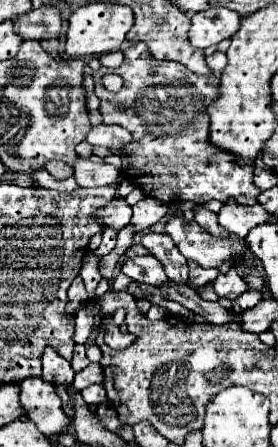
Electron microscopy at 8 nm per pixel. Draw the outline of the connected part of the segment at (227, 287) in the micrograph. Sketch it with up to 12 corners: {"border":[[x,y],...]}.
{"border":[[234,266],[214,280],[216,294],[234,300],[248,288]]}

